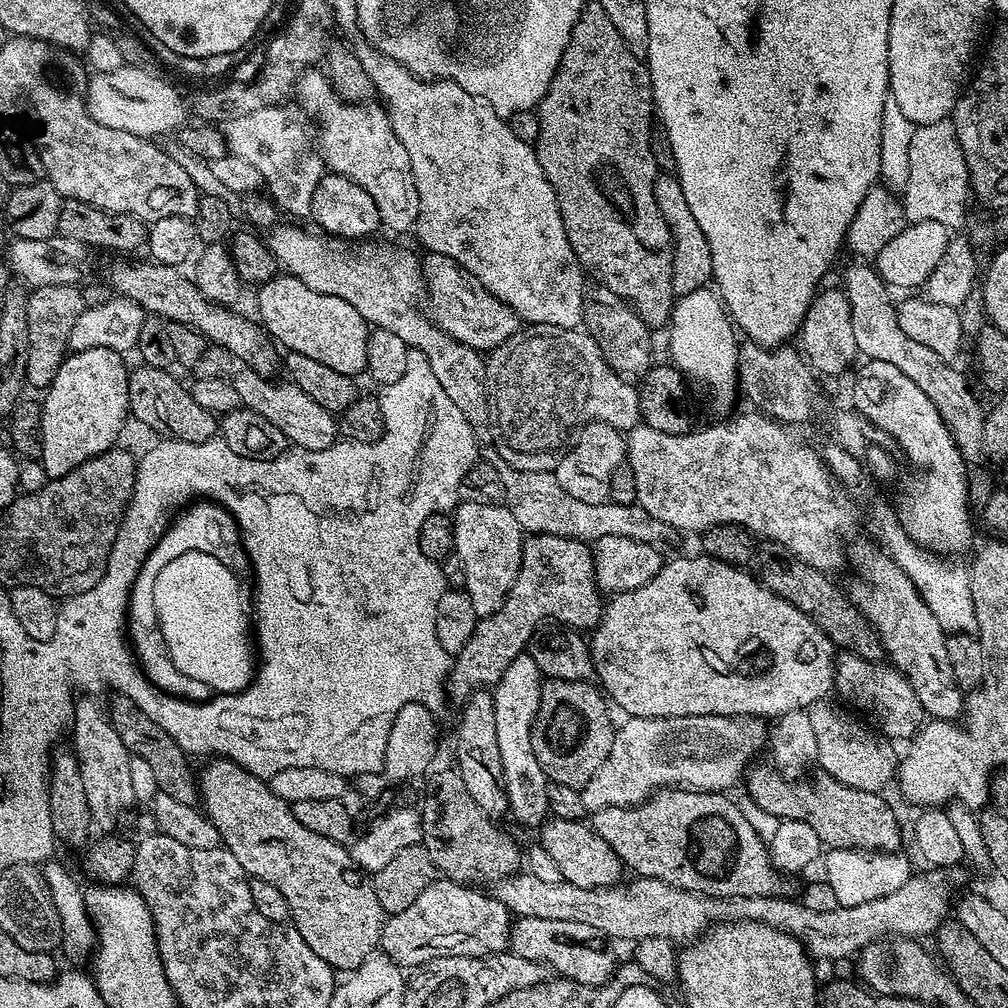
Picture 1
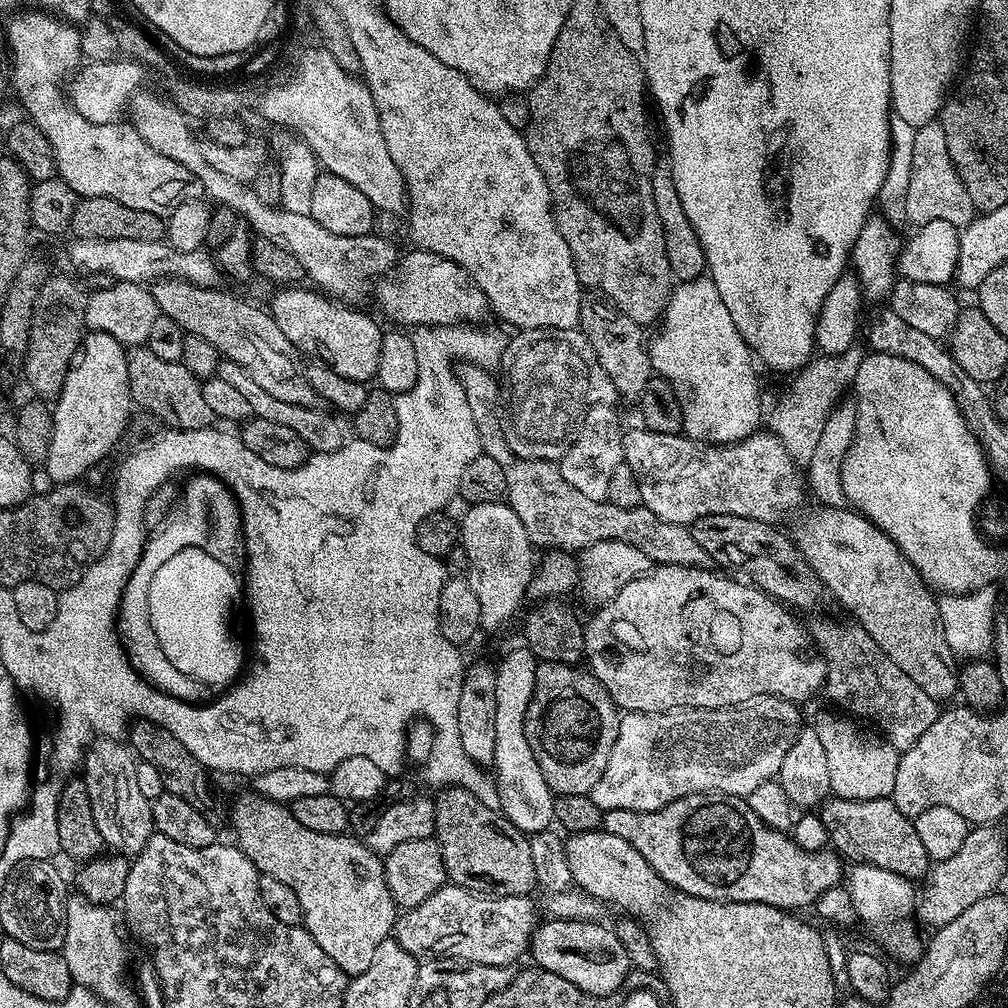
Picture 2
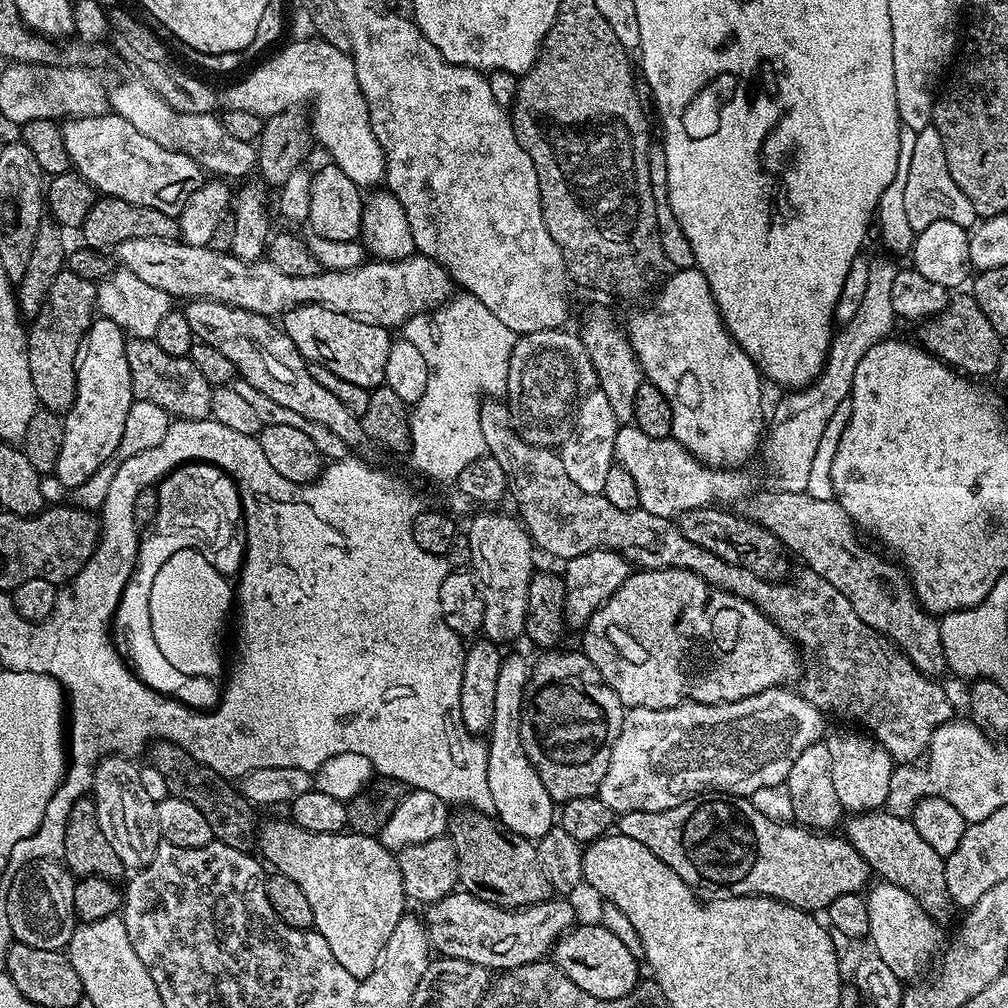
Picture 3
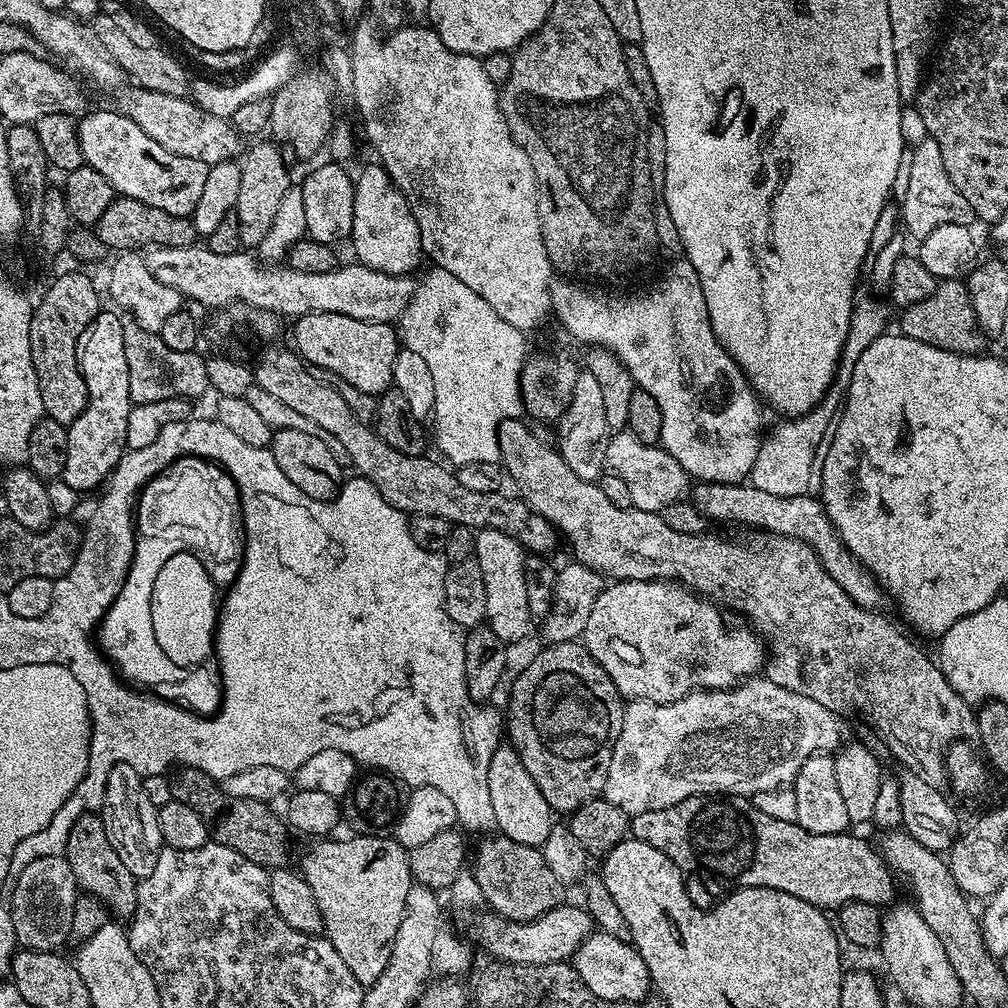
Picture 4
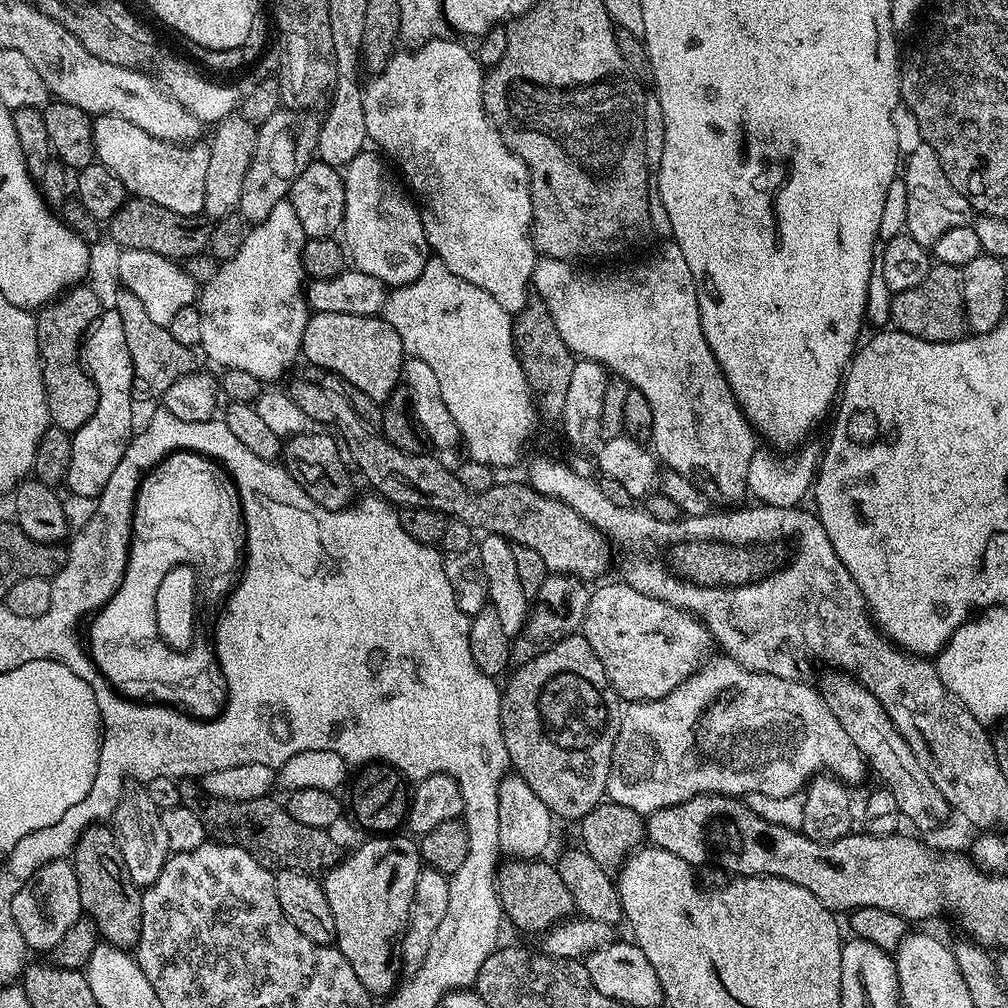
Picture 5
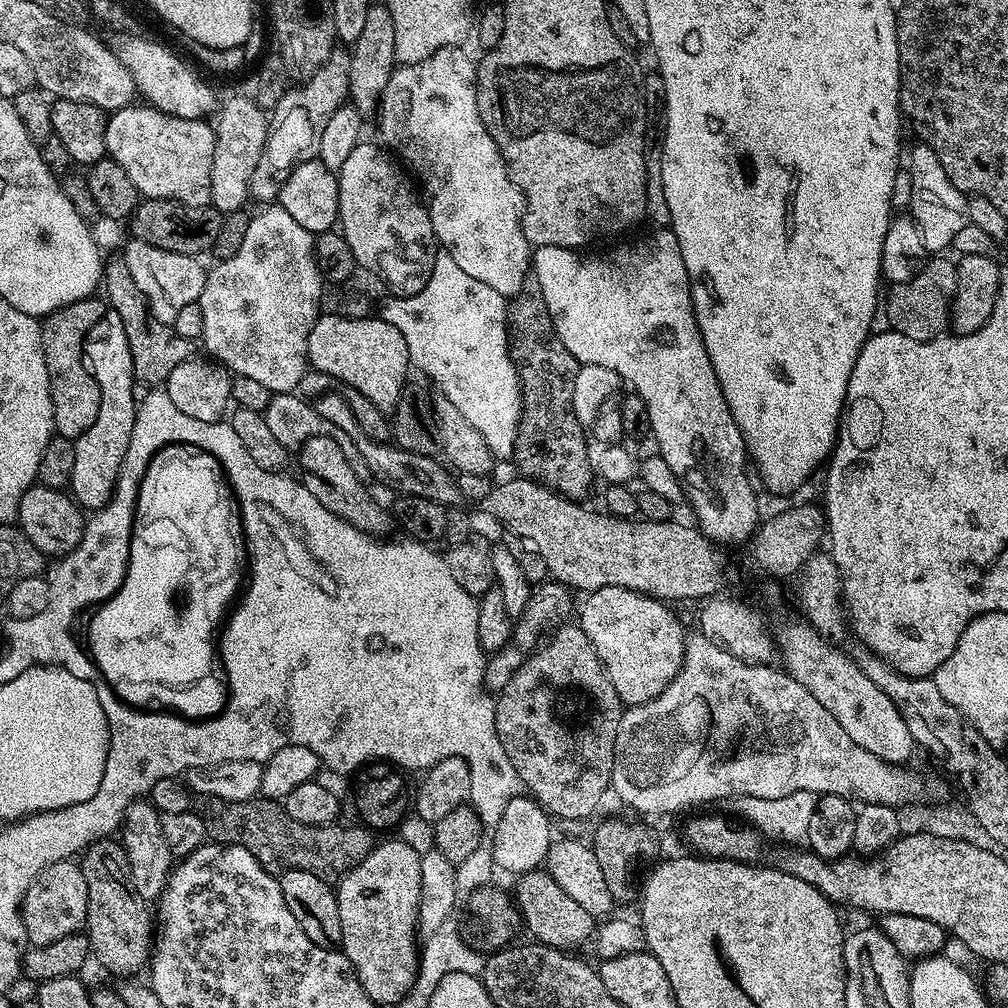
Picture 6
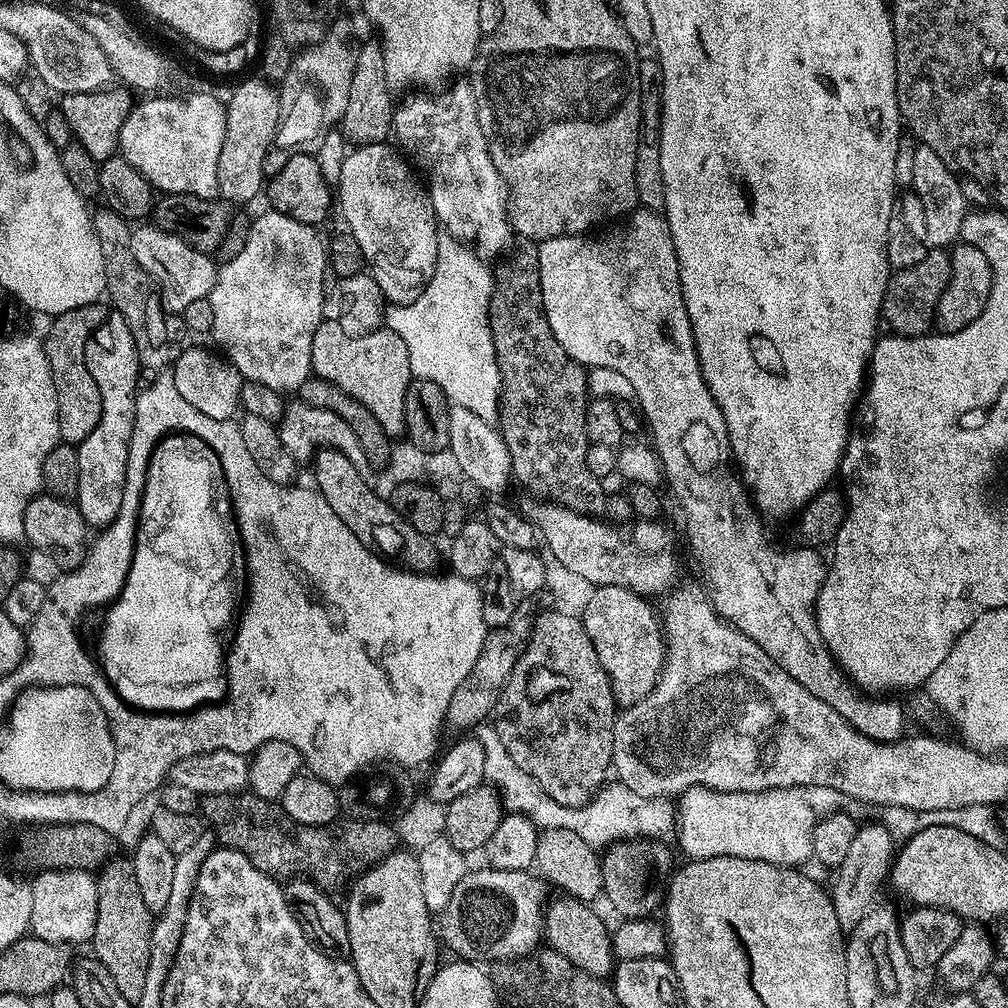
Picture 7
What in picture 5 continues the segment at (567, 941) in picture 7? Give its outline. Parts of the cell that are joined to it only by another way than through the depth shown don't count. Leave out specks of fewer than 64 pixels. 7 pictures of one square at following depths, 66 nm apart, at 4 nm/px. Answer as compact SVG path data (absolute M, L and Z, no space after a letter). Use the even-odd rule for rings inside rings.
M508 858L499 865L496 874L496 895L500 898L507 923L524 932L543 934L553 924L569 919L574 912L572 895L566 890L566 882L562 882L559 867L546 861L544 858Z

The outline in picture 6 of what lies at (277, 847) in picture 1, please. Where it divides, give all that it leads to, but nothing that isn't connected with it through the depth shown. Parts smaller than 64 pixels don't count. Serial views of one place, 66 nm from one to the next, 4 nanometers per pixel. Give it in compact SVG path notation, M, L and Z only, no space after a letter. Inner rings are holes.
M404 840L377 843L358 866L340 877L335 889L338 919L342 922L340 948L355 968L362 990L378 1006L394 1006L416 981L416 969L420 966L418 940L416 944L422 882L420 858L421 853Z

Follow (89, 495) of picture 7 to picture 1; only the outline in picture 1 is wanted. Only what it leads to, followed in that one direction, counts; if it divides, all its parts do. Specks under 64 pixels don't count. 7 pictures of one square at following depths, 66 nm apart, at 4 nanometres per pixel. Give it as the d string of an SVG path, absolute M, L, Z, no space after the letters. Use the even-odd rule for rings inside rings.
M91 348L81 352L72 352L64 357L54 382L43 393L40 404L40 441L42 450L38 460L45 468L48 478L70 474L82 462L107 452L117 443L120 431L124 428L124 419L129 419L128 410L128 373L129 365L124 365L125 357L109 348Z

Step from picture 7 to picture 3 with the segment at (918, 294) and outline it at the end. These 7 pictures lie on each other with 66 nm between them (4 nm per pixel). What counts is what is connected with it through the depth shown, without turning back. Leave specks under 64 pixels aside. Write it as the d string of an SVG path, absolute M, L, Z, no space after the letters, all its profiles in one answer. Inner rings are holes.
M971 294L953 295L937 316L929 316L919 328L919 345L925 352L931 352L937 360L943 360L949 368L955 368L957 372L972 378L991 377L997 371L1002 345L1001 333L990 326L986 314L982 314L982 306L978 306Z

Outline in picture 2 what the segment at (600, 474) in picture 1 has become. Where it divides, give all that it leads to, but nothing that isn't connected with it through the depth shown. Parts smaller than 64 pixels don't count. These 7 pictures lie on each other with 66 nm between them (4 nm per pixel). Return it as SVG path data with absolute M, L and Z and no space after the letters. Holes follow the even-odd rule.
M595 404L583 413L571 448L558 461L562 478L566 478L574 490L586 494L586 498L606 500L610 474L624 462L624 426L621 426L614 409L612 404Z

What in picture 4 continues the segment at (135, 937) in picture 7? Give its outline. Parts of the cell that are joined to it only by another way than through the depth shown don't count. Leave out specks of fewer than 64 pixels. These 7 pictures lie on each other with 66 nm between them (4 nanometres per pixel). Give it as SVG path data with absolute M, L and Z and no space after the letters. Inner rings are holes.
M95 811L84 812L76 819L74 826L70 826L70 834L62 855L70 870L74 870L76 887L81 893L97 896L117 921L131 921L136 909L138 881L130 874L130 870L126 870L122 858L118 858L118 853L112 845L112 836L106 830L104 820L99 814Z

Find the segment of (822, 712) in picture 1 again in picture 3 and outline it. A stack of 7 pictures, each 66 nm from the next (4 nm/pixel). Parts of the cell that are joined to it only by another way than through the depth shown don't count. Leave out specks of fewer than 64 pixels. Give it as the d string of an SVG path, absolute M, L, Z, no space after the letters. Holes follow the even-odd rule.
M836 732L824 742L830 752L831 778L840 807L850 814L877 811L883 807L894 767L894 758L884 746L873 737L862 734Z

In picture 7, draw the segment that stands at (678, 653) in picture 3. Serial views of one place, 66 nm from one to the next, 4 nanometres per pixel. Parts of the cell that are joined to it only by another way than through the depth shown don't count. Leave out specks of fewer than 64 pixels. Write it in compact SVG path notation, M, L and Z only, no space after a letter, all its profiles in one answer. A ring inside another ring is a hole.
M599 585L595 589L582 619L590 642L594 642L594 654L602 662L617 705L621 709L642 702L656 685L660 671L664 669L664 634L658 612L638 592L622 586Z

